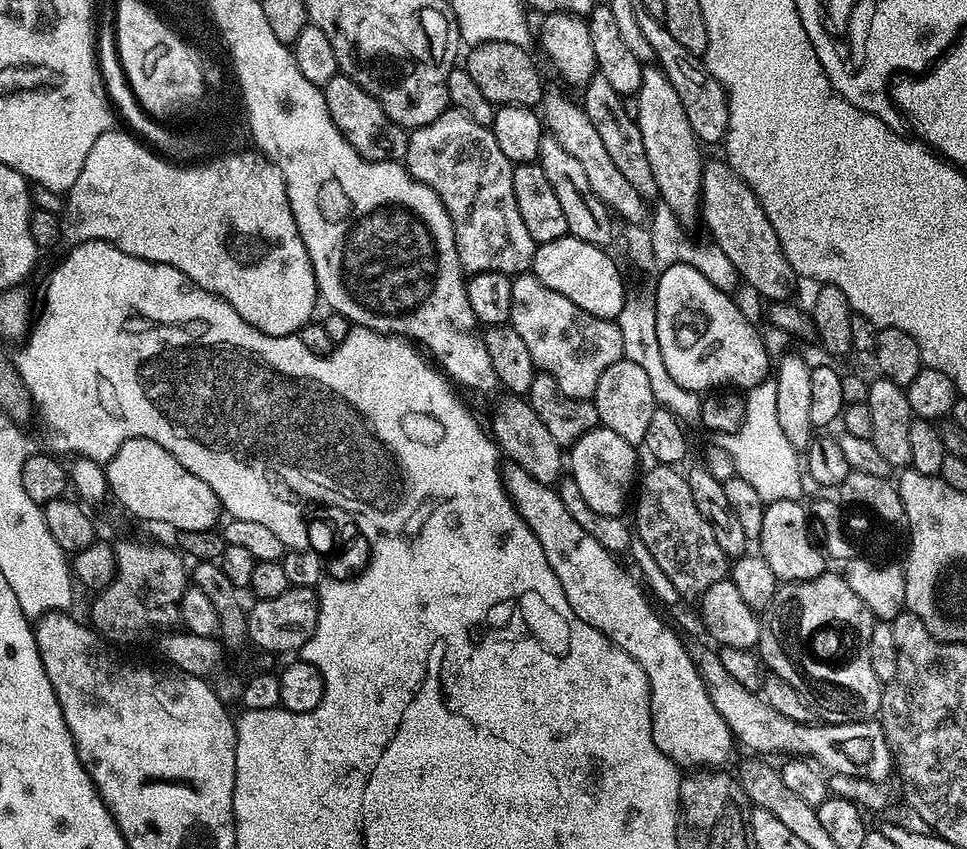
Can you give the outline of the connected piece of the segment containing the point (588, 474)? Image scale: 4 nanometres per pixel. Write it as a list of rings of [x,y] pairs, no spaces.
[[[597,426],[584,434],[576,444],[571,445],[569,452],[570,475],[578,483],[578,490],[586,504],[603,516],[619,517],[627,498],[629,501],[636,480],[635,445],[626,442],[614,430]]]

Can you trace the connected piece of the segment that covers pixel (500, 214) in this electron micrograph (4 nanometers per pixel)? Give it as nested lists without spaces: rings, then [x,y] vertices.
[[[449,107],[448,111],[441,114],[438,118],[434,118],[434,122],[430,122],[421,128],[413,128],[408,132],[408,145],[406,146],[406,154],[404,155],[402,163],[414,180],[422,182],[426,186],[430,186],[430,190],[434,190],[434,194],[438,194],[442,206],[450,214],[450,222],[452,223],[454,242],[458,250],[460,266],[464,269],[465,273],[501,272],[507,276],[514,277],[527,273],[529,269],[531,269],[532,259],[534,258],[538,245],[530,238],[530,234],[522,222],[522,214],[518,214],[518,202],[514,202],[514,178],[512,177],[514,165],[512,161],[506,158],[506,154],[502,154],[502,150],[499,148],[491,128],[478,126],[478,122],[474,122],[474,118],[462,114],[457,108]]]

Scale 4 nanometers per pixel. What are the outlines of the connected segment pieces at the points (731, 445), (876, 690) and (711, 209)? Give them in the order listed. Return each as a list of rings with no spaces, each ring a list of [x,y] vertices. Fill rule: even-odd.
[[[775,379],[763,380],[758,386],[747,389],[744,401],[746,414],[742,426],[736,432],[719,433],[714,440],[715,447],[721,448],[730,456],[736,467],[735,475],[750,482],[750,486],[754,486],[754,490],[758,490],[758,494],[766,502],[800,500],[803,497],[805,484],[802,479],[802,456],[794,450],[794,446],[790,446],[790,442],[786,442],[786,434],[782,434],[782,426],[778,426],[778,386]]]
[[[826,570],[818,578],[784,582],[777,587],[774,598],[759,613],[760,642],[758,656],[769,673],[782,678],[800,695],[800,703],[811,708],[826,724],[849,724],[855,720],[875,717],[880,710],[882,681],[874,672],[866,651],[866,640],[860,631],[874,624],[868,607],[850,590],[843,575]]]
[[[709,159],[704,165],[700,210],[702,224],[712,235],[709,236],[711,243],[718,245],[726,253],[726,258],[734,262],[734,270],[738,270],[741,281],[749,284],[758,295],[765,296],[768,302],[787,301],[792,287],[798,283],[796,272],[790,266],[778,242],[778,234],[774,234],[774,226],[770,226],[770,218],[766,218],[758,198],[723,159]]]

